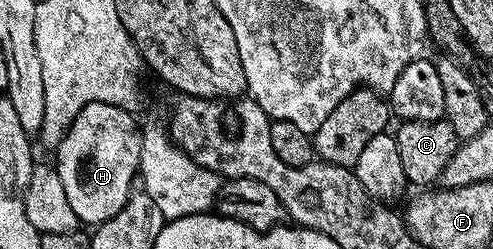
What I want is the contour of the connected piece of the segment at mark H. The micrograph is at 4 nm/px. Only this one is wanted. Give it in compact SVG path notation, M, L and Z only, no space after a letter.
M88 103L88 107L84 107L80 115L76 115L64 139L56 147L58 178L60 183L64 183L64 195L83 226L103 225L105 221L117 217L123 209L127 208L131 200L129 199L130 188L136 185L136 178L139 176L138 164L142 146L142 129L134 121L137 121L135 114L116 107L112 103Z

